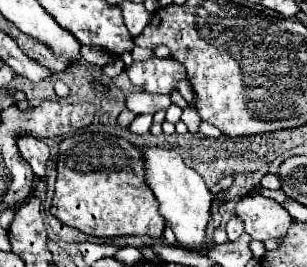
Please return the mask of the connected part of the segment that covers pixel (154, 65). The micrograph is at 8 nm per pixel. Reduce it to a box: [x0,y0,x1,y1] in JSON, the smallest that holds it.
[124,56,188,94]

